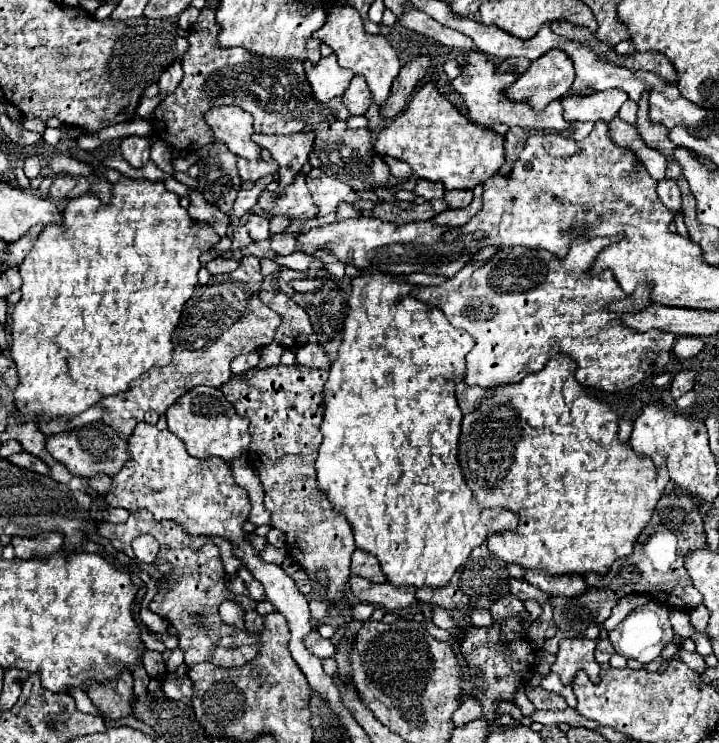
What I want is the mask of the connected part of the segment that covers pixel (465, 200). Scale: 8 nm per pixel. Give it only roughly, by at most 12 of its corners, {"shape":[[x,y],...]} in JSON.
{"shape":[[446,191],[450,209],[464,209],[472,201],[472,191]]}

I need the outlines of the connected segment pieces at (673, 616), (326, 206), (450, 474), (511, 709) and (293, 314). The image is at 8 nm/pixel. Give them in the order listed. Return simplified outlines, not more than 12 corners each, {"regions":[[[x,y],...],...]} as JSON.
{"regions":[[[670,610],[669,618],[676,633],[684,639],[696,633],[688,613]],[[322,169],[306,177],[318,207],[318,217],[336,211],[344,201],[358,211],[377,203],[358,199],[344,183],[328,177]],[[352,279],[316,475],[386,583],[518,515],[458,465],[474,339]],[[497,701],[500,710],[494,721],[504,714],[523,718],[520,709],[507,701]],[[264,279],[260,299],[282,317],[276,343],[304,347],[312,325],[306,311]]]}

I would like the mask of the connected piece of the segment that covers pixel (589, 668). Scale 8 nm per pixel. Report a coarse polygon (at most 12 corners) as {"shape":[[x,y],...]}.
{"shape":[[564,639],[552,673],[564,685],[578,671],[600,677],[594,659],[598,639]]}

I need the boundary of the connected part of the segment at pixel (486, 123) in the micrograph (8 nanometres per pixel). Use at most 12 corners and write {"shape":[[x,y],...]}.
{"shape":[[470,53],[452,87],[482,127],[564,133],[562,99],[536,113],[504,97],[516,75]]}

